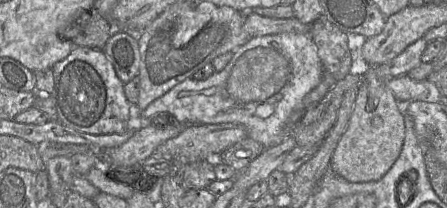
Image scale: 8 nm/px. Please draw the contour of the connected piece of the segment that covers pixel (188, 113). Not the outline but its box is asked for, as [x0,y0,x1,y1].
[141,33,323,149]

